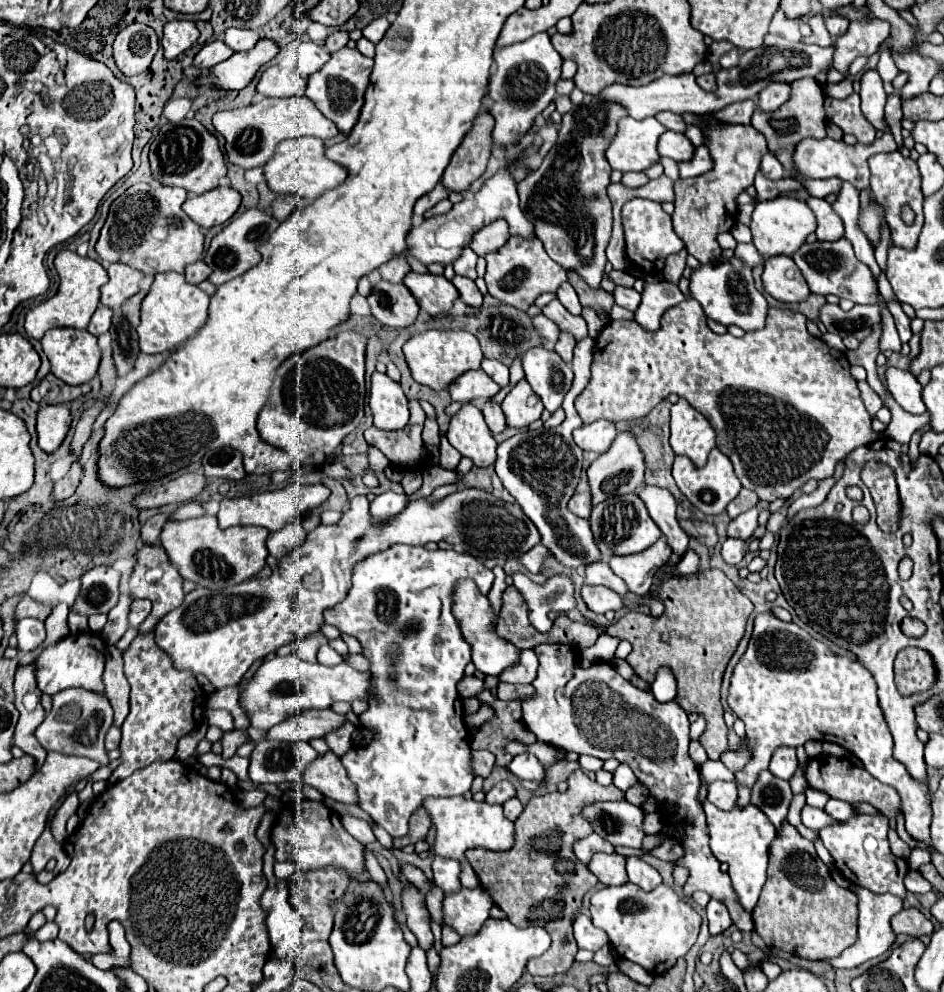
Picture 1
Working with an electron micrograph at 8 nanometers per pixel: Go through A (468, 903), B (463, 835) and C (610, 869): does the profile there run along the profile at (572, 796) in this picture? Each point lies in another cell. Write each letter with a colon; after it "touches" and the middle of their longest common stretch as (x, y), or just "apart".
A: touches (487, 892)
B: touches (487, 849)
C: touches (594, 874)

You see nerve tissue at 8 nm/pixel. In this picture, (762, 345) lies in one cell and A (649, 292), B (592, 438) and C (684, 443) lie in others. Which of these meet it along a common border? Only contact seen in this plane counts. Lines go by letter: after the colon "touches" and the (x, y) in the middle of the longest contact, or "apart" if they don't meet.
A: touches (659, 319)
B: touches (599, 419)
C: touches (704, 417)

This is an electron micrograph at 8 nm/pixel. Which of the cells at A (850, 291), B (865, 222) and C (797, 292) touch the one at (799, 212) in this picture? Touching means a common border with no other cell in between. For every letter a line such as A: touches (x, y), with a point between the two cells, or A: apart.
A: touches (798, 248)
B: apart
C: touches (779, 255)

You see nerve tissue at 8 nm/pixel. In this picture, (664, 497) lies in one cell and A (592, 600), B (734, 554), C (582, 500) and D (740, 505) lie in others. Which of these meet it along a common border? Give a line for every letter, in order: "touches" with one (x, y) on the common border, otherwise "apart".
A: apart
B: apart
C: apart
D: apart

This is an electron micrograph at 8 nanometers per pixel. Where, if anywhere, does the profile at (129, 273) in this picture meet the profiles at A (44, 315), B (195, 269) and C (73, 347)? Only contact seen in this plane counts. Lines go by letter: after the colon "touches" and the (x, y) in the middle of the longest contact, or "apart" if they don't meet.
A: touches (104, 284)
B: apart
C: apart

